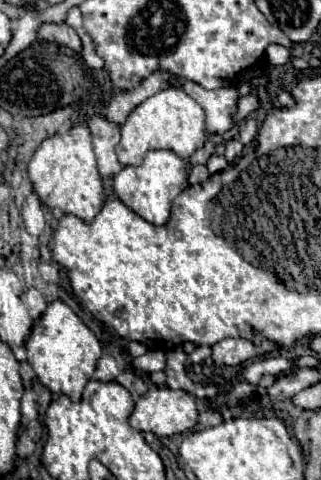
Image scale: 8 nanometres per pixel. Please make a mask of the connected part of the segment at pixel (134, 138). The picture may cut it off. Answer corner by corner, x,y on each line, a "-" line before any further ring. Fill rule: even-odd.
165,88
141,102
121,126
121,142
117,146
117,156
123,166
139,166
149,150
171,150
179,158
187,160
195,150
203,148
209,140
205,128
203,108
179,88

